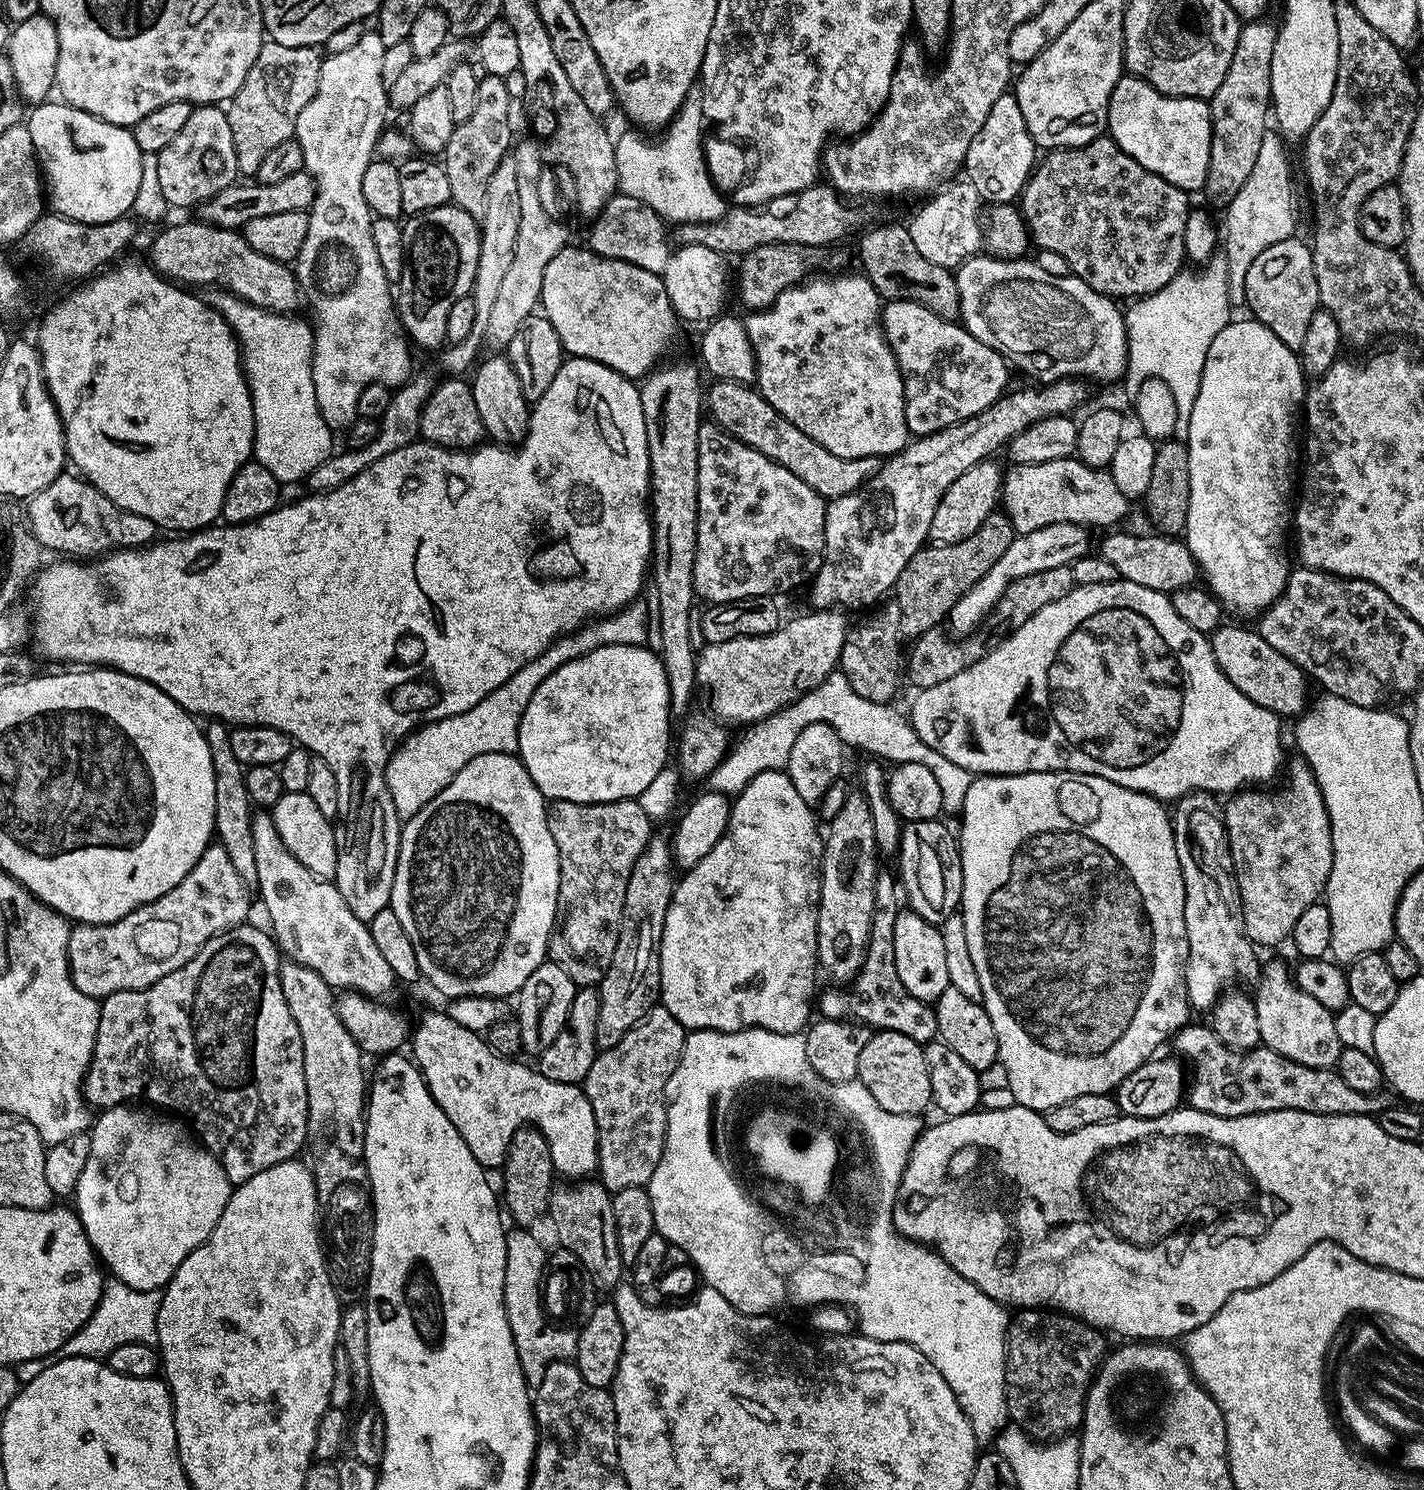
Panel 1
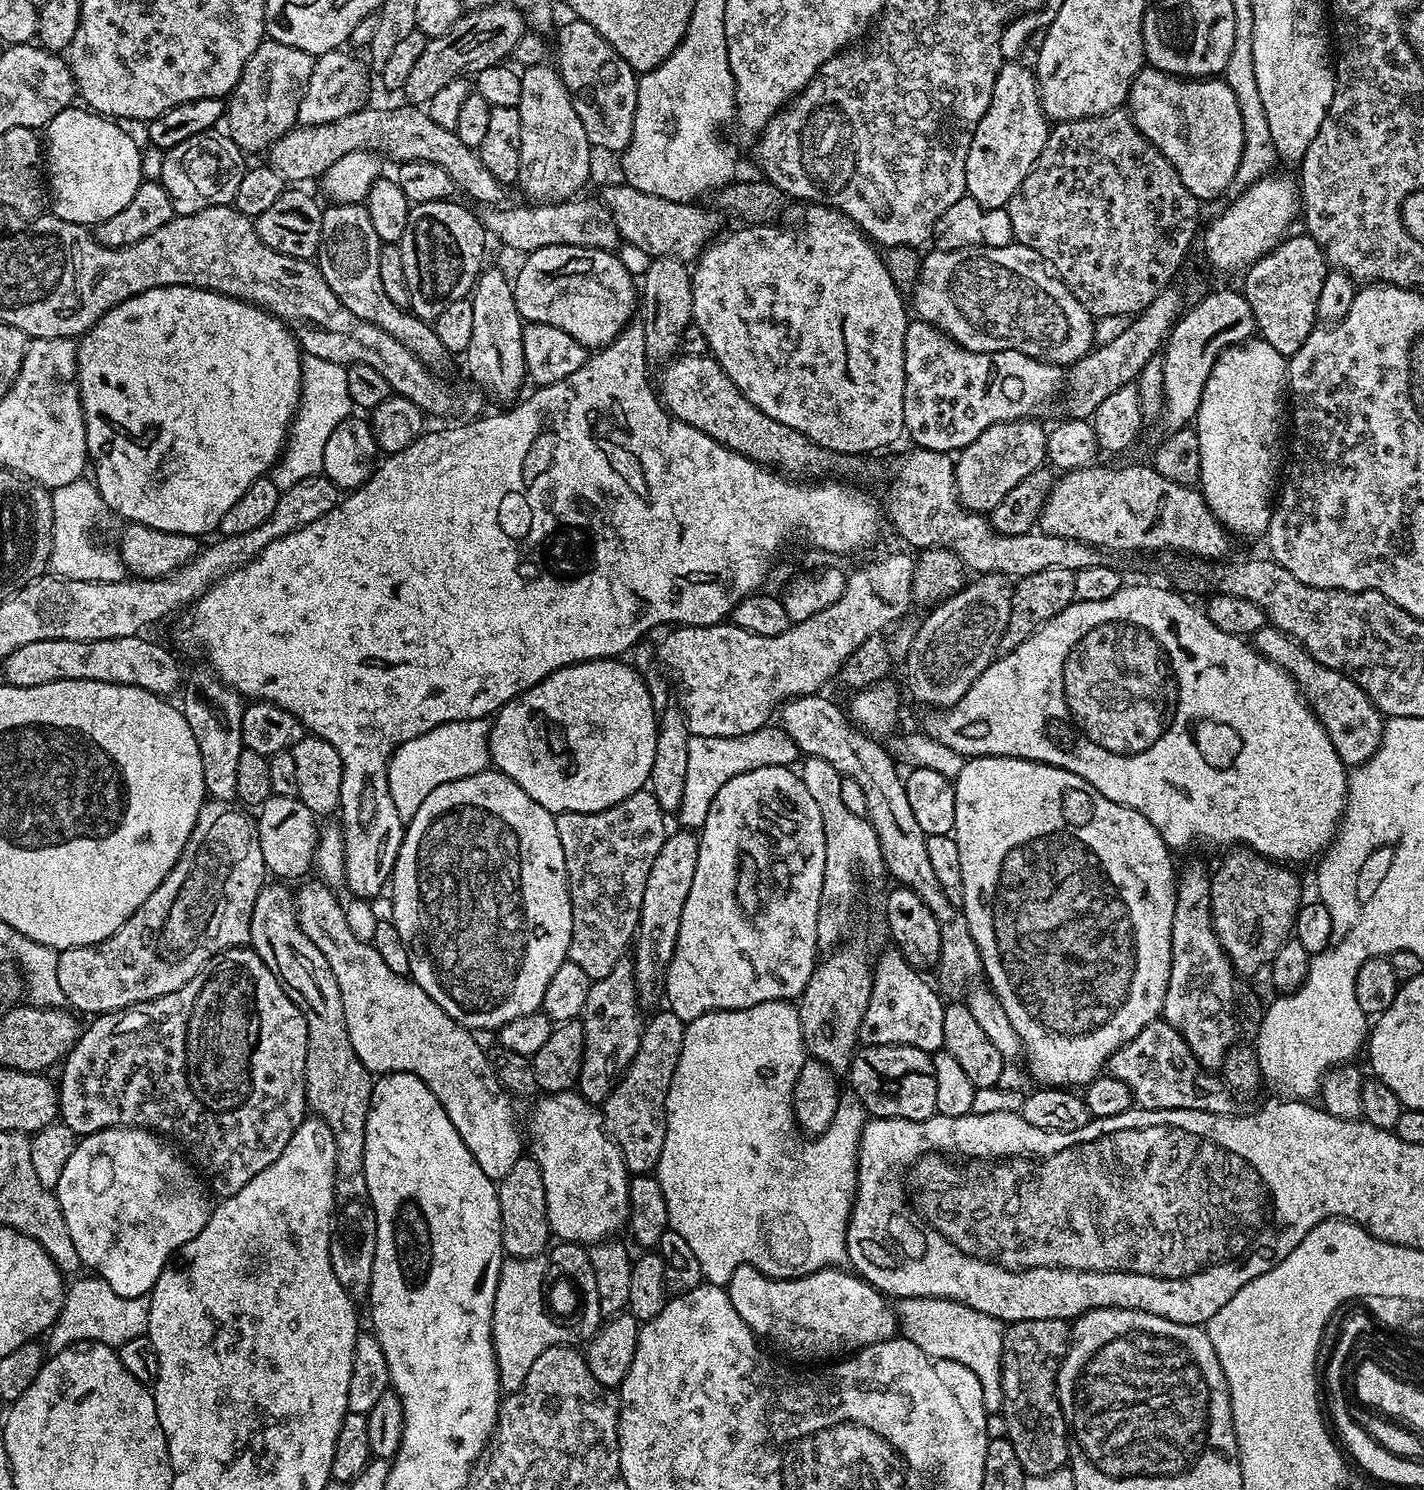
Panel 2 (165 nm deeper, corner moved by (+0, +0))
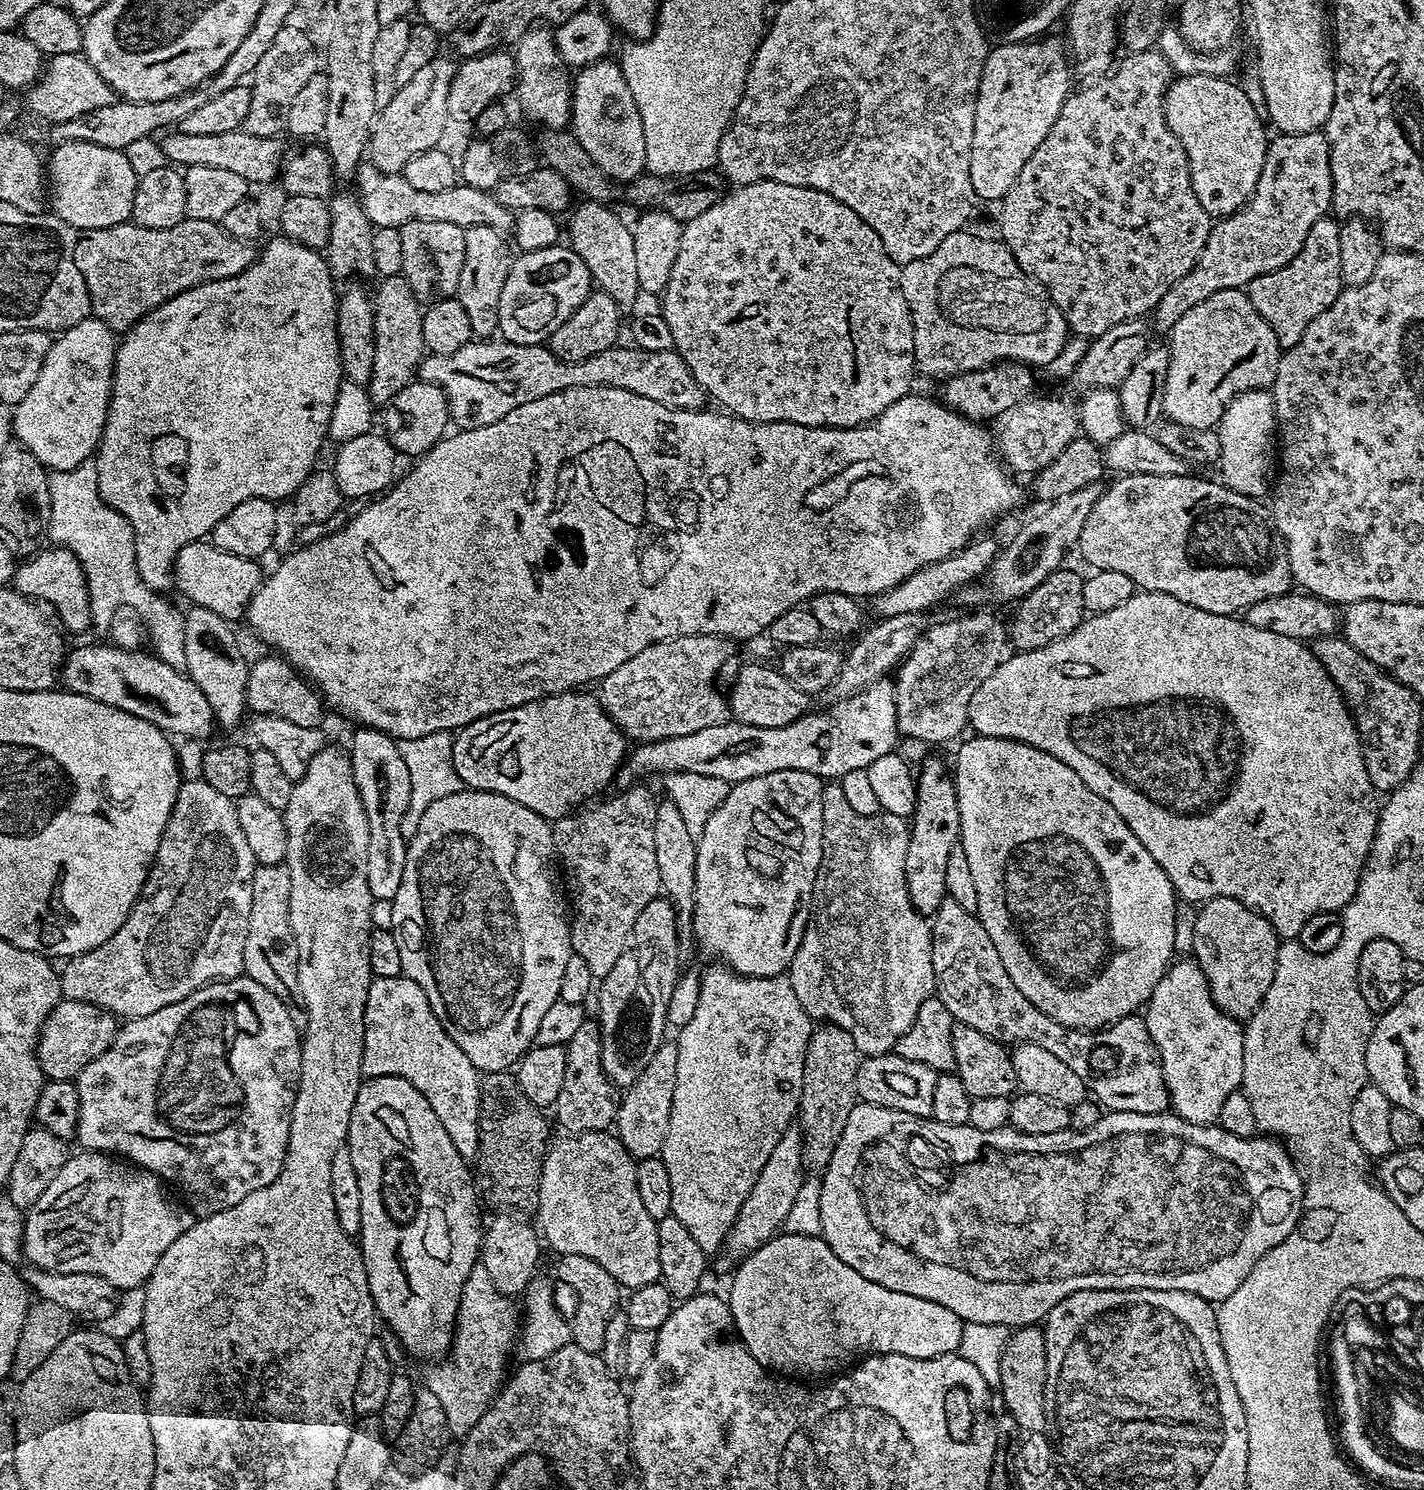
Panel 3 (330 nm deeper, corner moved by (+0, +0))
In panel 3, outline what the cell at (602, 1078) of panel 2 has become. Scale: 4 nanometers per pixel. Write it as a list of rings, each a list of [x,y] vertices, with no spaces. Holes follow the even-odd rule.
[[[592,1018],[585,1019],[584,1024],[578,1026],[574,1038],[570,1038],[566,1047],[568,1049],[568,1069],[566,1078],[562,1078],[562,1090],[558,1090],[558,1098],[554,1105],[557,1122],[568,1134],[603,1132],[611,1129],[616,1123],[620,1100],[616,1085],[609,1080],[602,1066],[599,1023]]]

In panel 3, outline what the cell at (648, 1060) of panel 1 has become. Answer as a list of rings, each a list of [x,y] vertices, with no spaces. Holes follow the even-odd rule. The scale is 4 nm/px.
[[[661,1042],[640,1077],[623,1093],[620,1109],[616,1115],[614,1135],[620,1139],[622,1146],[626,1146],[626,1150],[635,1161],[659,1156],[666,1142],[666,1130],[670,1124],[670,1106],[674,1102],[677,1066],[678,1050],[675,1043]]]

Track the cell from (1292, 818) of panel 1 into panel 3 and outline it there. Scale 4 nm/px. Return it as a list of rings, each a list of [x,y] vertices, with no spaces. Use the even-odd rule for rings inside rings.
[[[1216,896],[1203,901],[1192,924],[1191,955],[1200,968],[1212,1001],[1228,1016],[1251,1017],[1272,981],[1278,947],[1277,929],[1271,928],[1253,908],[1234,898]]]

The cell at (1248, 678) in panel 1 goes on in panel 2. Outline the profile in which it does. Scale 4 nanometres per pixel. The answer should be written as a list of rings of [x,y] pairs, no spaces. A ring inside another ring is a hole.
[[[1266,626],[1258,630],[1254,637],[1254,647],[1296,680],[1300,692],[1312,707],[1313,714],[1322,722],[1334,742],[1338,758],[1342,758],[1349,769],[1360,767],[1375,754],[1382,742],[1385,717],[1373,706],[1362,686],[1355,684],[1346,674],[1330,670],[1330,666],[1322,666],[1322,662],[1318,662],[1314,654],[1310,654],[1297,640],[1277,628]]]

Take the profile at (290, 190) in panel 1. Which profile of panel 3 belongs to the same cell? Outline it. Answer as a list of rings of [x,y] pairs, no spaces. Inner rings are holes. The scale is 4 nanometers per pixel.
[[[444,54],[438,55],[434,58],[434,62],[422,66],[422,70],[418,70],[418,74],[414,74],[414,78],[410,78],[410,82],[399,85],[395,89],[397,92],[385,104],[383,101],[382,107],[377,111],[376,123],[372,126],[372,136],[368,140],[366,156],[380,172],[403,173],[406,162],[410,162],[410,158],[422,154],[422,150],[437,147],[443,141],[440,139],[443,138],[444,131],[450,128],[446,97],[457,66],[455,59],[447,60],[446,56]]]

